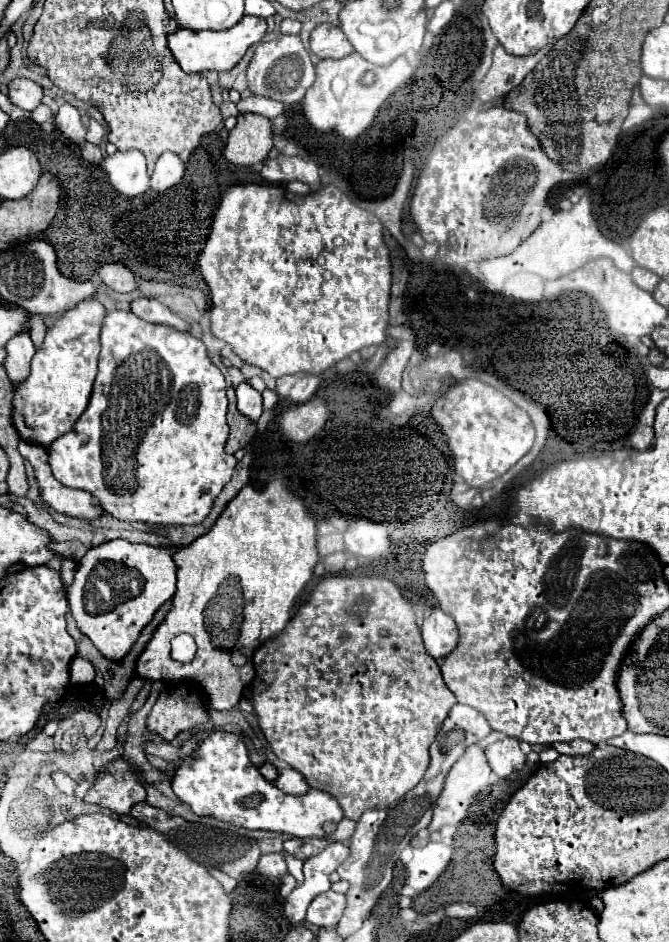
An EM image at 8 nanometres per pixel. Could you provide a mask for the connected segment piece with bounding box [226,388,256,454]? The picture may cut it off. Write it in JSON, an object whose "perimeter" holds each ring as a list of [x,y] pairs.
{"perimeter":[[[228,388],[228,424],[230,424],[230,436],[226,440],[226,452],[234,454],[240,448],[246,448],[250,442],[248,430],[256,430],[256,422],[250,422],[250,418],[242,416],[236,408],[236,394],[234,388]]]}

